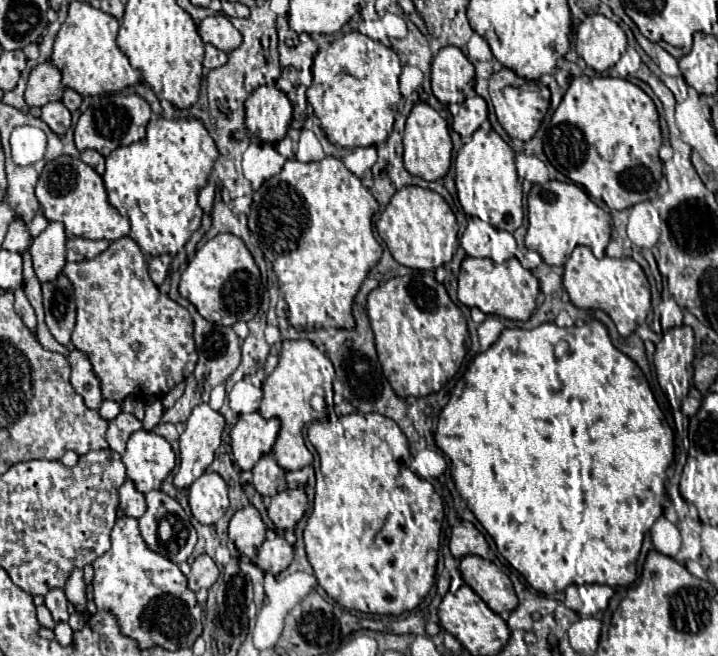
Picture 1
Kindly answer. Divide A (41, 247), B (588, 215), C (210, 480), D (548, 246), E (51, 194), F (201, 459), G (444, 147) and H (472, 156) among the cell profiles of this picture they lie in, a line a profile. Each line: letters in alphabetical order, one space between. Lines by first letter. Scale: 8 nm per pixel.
A
B D
C
E
F
G
H

